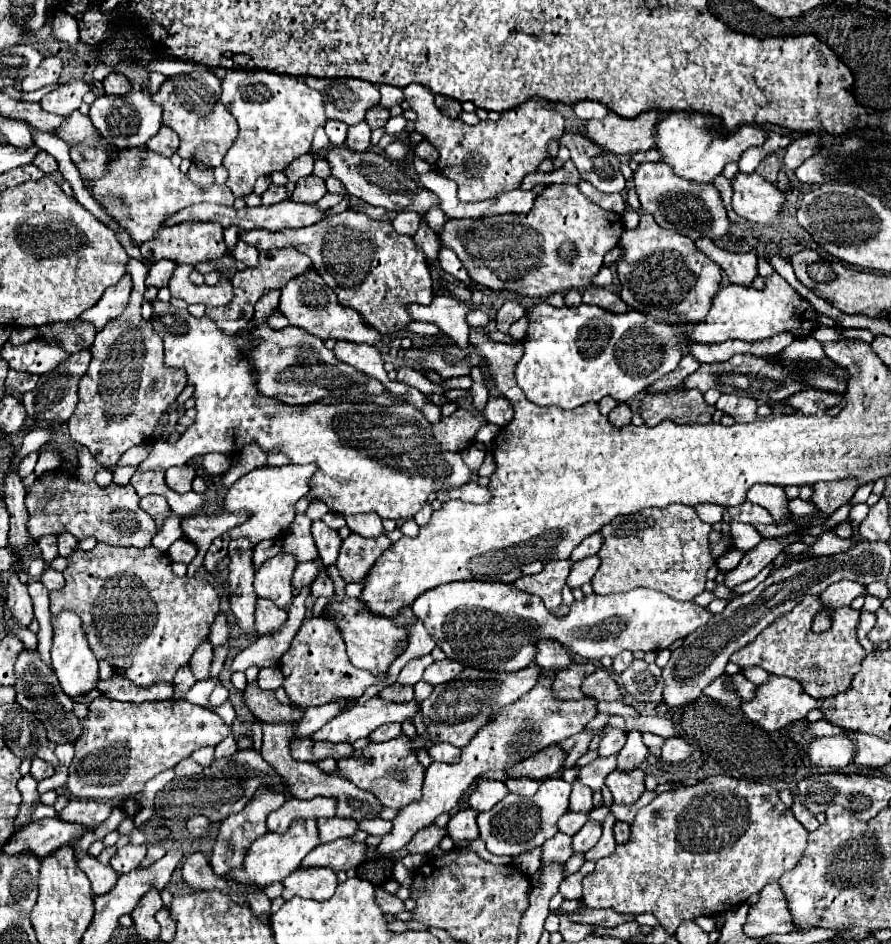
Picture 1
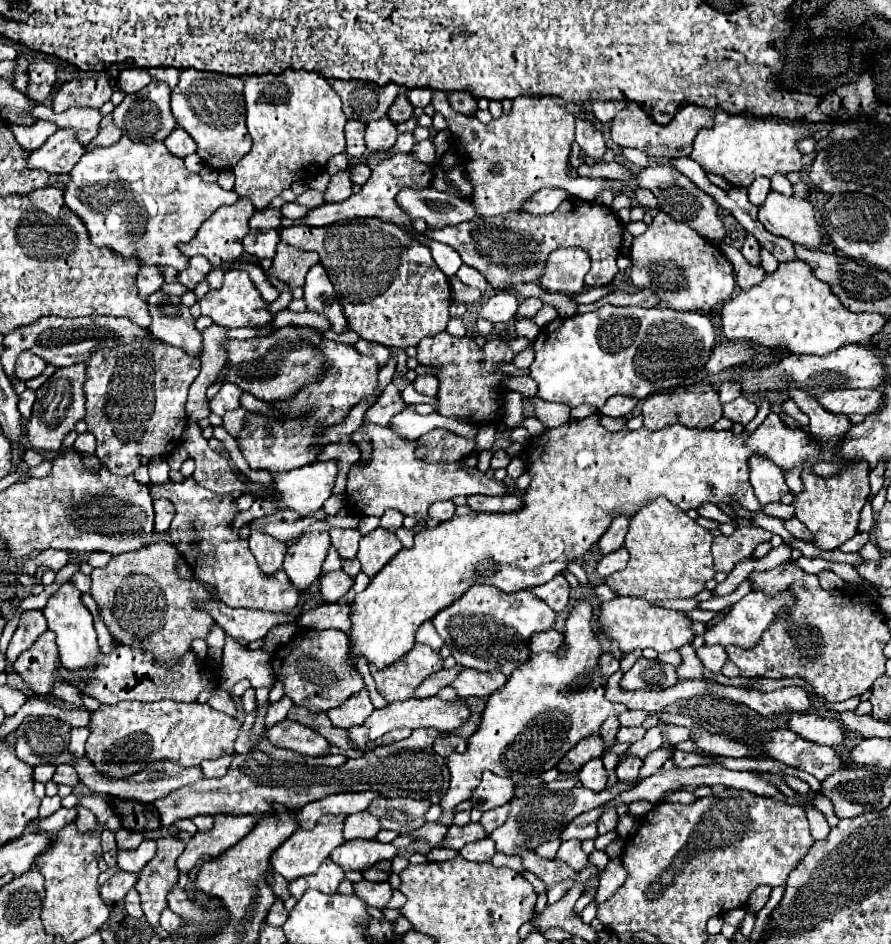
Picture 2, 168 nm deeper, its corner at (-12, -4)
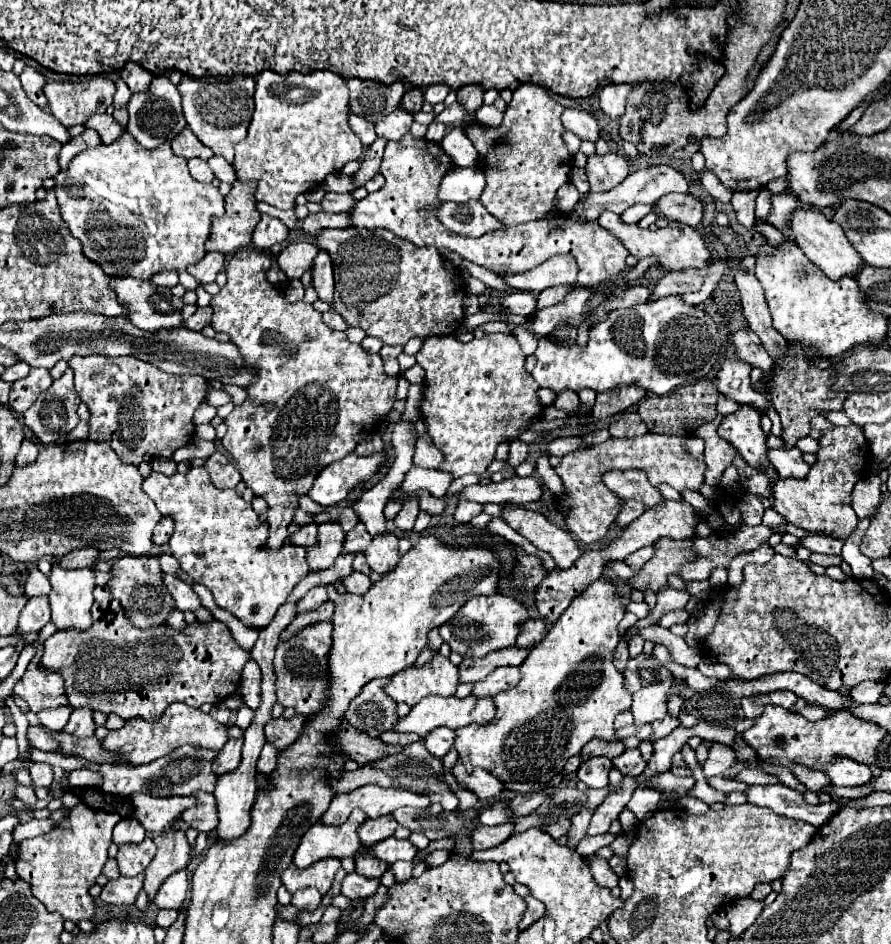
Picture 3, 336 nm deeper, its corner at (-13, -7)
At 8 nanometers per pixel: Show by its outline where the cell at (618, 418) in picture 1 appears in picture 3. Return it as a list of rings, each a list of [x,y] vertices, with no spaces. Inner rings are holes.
[[[559,392],[557,400],[555,400],[555,408],[567,410],[567,412],[575,412],[579,406],[579,396],[575,392]]]

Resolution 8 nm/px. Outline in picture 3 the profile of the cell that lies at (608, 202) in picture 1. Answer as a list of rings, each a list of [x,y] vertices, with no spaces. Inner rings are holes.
[[[527,82],[513,92],[513,100],[505,110],[505,118],[499,128],[485,128],[479,124],[471,124],[471,128],[467,128],[467,136],[479,150],[487,178],[481,202],[493,216],[499,216],[503,224],[539,220],[555,208],[555,194],[559,186],[569,180],[571,170],[571,156],[561,140],[563,110],[565,108],[555,102],[547,90]]]

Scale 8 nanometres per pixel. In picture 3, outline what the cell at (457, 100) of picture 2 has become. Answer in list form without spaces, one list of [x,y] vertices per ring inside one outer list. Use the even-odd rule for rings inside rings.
[[[469,84],[457,90],[457,102],[463,104],[469,112],[475,112],[481,108],[483,104],[483,88],[479,88],[479,84]]]

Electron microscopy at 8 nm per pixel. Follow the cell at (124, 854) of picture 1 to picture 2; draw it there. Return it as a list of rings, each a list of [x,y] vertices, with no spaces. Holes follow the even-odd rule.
[[[144,839],[136,849],[132,851],[118,851],[118,867],[122,871],[140,873],[144,865],[156,855],[156,841]]]

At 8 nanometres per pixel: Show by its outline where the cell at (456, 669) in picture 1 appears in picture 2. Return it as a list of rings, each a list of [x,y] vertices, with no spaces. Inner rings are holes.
[[[462,669],[462,673],[458,673],[458,677],[450,685],[456,689],[460,697],[468,697],[468,695],[488,697],[496,689],[500,689],[504,683],[506,683],[506,677],[498,671],[482,673],[474,669]]]

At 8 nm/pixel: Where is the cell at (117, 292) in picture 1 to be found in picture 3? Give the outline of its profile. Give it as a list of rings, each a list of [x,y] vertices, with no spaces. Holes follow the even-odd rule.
[[[159,272],[159,276],[153,276],[151,282],[157,284],[157,286],[167,286],[167,288],[173,288],[177,284],[179,276],[177,272]]]

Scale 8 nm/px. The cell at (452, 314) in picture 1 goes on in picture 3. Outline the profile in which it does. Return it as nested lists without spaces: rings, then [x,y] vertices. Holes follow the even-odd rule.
[[[531,292],[505,294],[503,300],[501,300],[503,310],[509,310],[509,312],[521,314],[521,316],[533,316],[535,304],[537,304],[537,294],[531,294]]]

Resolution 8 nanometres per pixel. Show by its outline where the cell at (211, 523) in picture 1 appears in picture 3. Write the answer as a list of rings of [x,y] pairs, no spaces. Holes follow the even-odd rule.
[[[305,524],[301,526],[293,536],[291,540],[299,546],[315,546],[317,544],[317,524]]]

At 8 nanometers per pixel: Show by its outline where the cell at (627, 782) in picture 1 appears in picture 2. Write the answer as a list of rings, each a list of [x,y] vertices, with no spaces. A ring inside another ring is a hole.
[[[624,757],[618,767],[616,767],[616,775],[618,781],[622,783],[636,783],[640,777],[640,767],[642,767],[642,759],[638,757]]]

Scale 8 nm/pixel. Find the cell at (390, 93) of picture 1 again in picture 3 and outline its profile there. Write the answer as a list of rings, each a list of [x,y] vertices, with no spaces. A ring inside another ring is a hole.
[[[435,84],[435,86],[427,86],[425,88],[425,102],[429,104],[439,104],[445,100],[445,96],[451,92],[451,88],[447,88],[447,84]]]

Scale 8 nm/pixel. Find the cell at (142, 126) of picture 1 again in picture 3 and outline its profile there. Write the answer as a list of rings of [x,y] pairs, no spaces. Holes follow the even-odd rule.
[[[167,74],[155,76],[149,90],[141,94],[133,94],[127,104],[127,110],[129,110],[127,132],[145,148],[157,148],[163,142],[171,142],[187,126],[181,110],[181,94],[177,86],[171,84]]]

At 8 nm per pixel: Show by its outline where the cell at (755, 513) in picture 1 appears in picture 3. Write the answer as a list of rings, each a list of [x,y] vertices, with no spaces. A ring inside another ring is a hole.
[[[805,536],[801,546],[809,548],[811,552],[829,554],[829,556],[839,556],[843,544],[845,544],[845,540],[835,540],[835,538],[831,538],[831,536]]]

